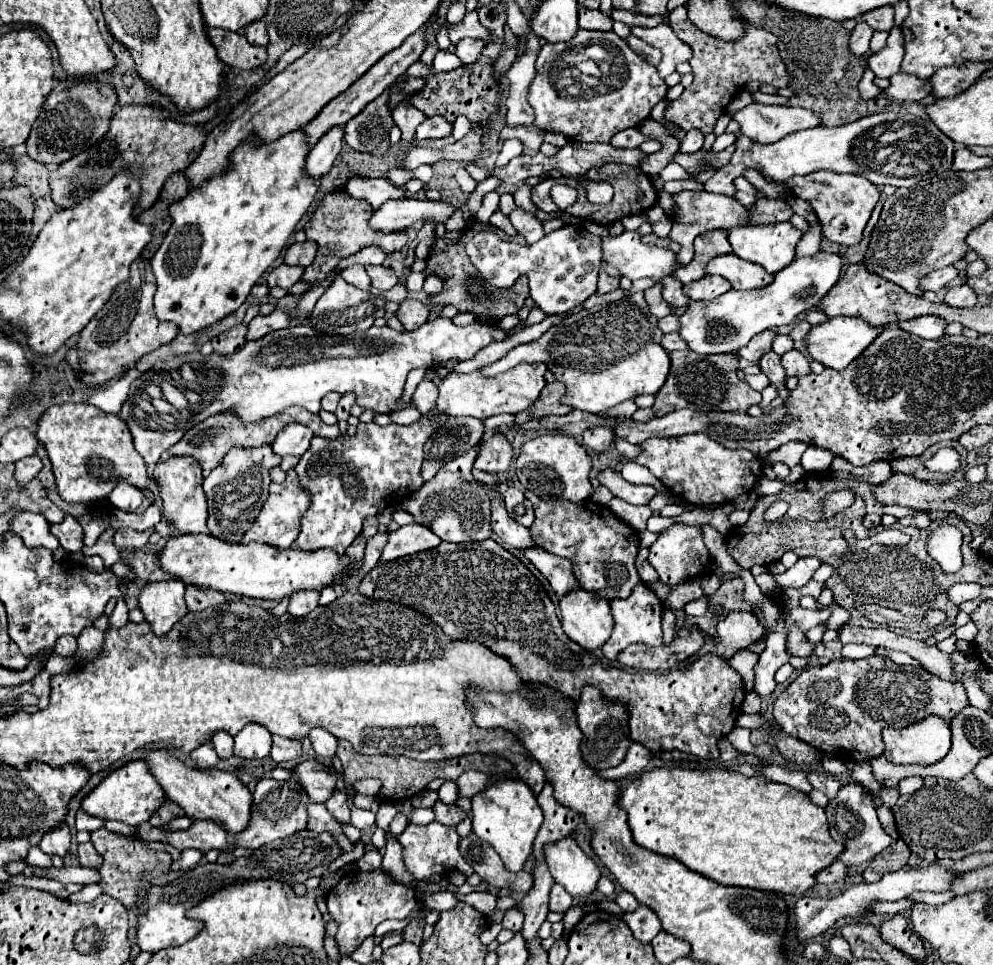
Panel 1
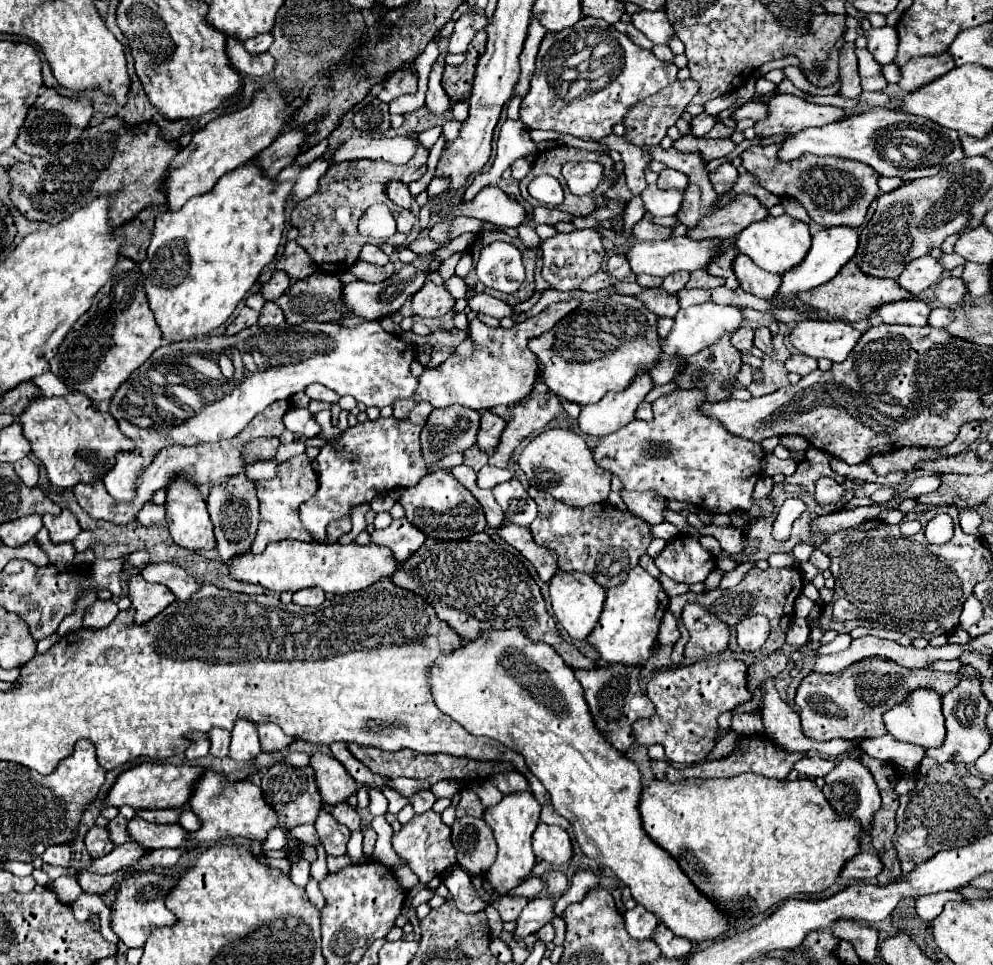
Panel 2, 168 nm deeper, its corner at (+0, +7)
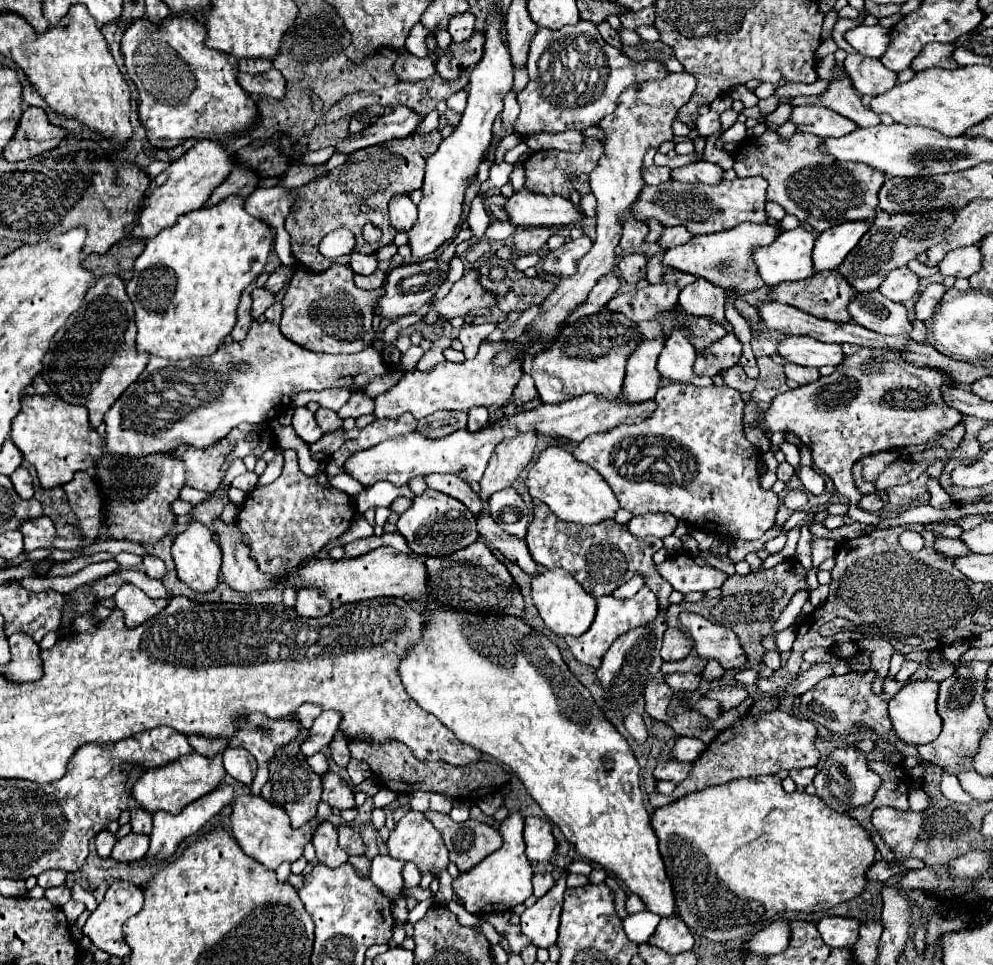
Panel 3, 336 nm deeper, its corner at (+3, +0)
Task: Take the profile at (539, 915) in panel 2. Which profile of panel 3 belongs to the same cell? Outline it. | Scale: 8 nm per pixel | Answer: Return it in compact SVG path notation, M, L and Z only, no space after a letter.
M561 875L549 889L549 895L543 895L533 907L521 913L521 929L535 947L547 949L557 941L565 889L565 875Z

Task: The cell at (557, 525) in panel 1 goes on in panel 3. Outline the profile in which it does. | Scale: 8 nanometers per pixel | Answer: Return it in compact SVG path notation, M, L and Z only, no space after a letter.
M533 501L533 503L535 503L533 521L527 527L525 541L535 563L539 563L545 569L561 567L569 571L575 577L575 581L581 583L583 589L593 597L611 595L615 587L629 581L633 575L643 575L647 579L648 587L657 595L659 607L661 609L669 607L667 599L673 587L669 587L669 583L657 575L657 567L653 563L655 551L663 547L661 539L657 537L639 539L631 535L625 525L619 525L613 519L603 521L599 525L581 527L581 525L557 519L545 503L541 501Z

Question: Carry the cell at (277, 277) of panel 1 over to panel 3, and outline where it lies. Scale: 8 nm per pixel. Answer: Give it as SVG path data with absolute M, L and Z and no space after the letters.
M255 289L251 293L251 297L253 297L253 309L251 309L251 317L253 319L257 319L259 315L263 315L265 309L271 307L273 301L275 301L275 297L267 289Z

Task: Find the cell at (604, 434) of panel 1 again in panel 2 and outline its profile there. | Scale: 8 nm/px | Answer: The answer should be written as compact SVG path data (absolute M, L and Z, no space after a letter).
M640 372L624 392L608 392L608 396L604 396L600 402L584 406L578 416L580 430L584 434L600 438L608 432L614 432L616 428L622 428L624 424L630 424L634 420L638 404L650 390L652 390L650 374Z

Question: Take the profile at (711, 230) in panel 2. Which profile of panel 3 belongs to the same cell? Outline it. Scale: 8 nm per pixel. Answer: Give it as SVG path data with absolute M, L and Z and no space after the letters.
M667 227L663 229L663 233L659 235L657 243L659 247L663 249L669 249L669 247L677 247L677 245L683 245L691 239L691 233L685 229L685 227Z

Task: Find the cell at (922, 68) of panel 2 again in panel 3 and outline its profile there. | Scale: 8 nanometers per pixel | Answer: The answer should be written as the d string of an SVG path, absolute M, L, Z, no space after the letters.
M927 43L921 53L911 63L913 71L923 71L927 67L943 67L943 69L955 69L959 67L953 59L955 45L953 43Z

